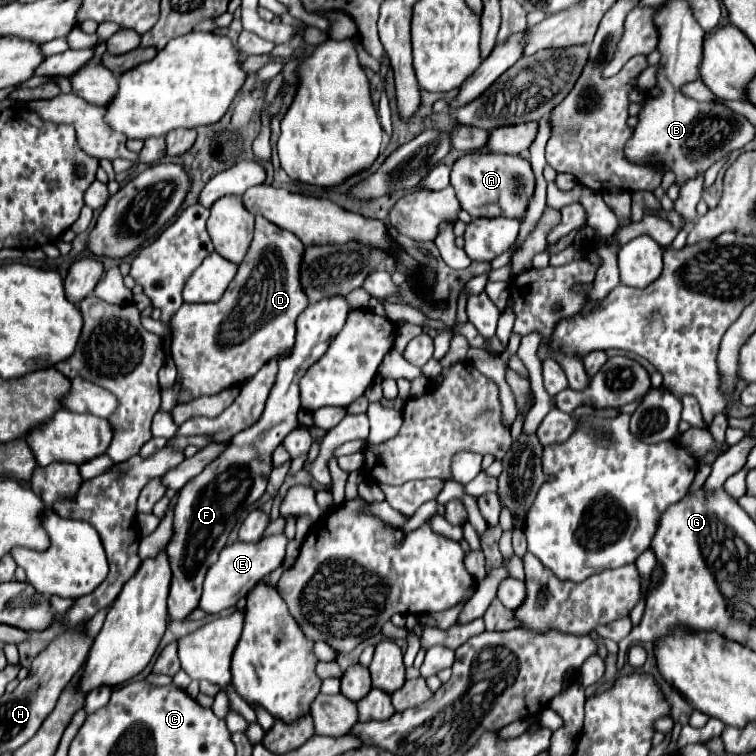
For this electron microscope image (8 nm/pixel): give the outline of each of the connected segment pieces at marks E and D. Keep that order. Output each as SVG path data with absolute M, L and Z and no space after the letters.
M278 534L278 536L266 536L262 538L258 544L244 544L244 542L236 542L230 546L224 546L220 552L218 562L214 562L208 572L206 572L206 580L204 580L204 592L200 598L200 608L216 614L222 612L226 608L232 608L240 598L246 596L246 592L260 582L264 576L268 576L274 568L278 568L284 560L284 550L286 550L286 536Z
M256 216L256 232L254 232L254 240L246 252L246 258L240 262L240 268L238 268L238 274L236 278L232 280L230 288L224 292L222 300L218 302L212 302L212 304L188 304L184 302L180 306L178 312L174 312L172 316L172 358L176 362L176 368L178 368L178 376L182 380L182 402L186 400L192 400L196 396L202 396L202 394L218 394L222 392L224 388L230 388L230 386L242 386L244 380L252 378L268 360L276 358L278 354L290 350L294 346L294 336L296 336L296 318L298 314L308 306L308 296L304 294L302 290L302 284L300 284L300 266L302 266L302 256L304 256L304 244L298 240L298 236L294 236L292 232L286 232L282 228L278 228L276 224L272 224L270 220L266 220L264 216Z

